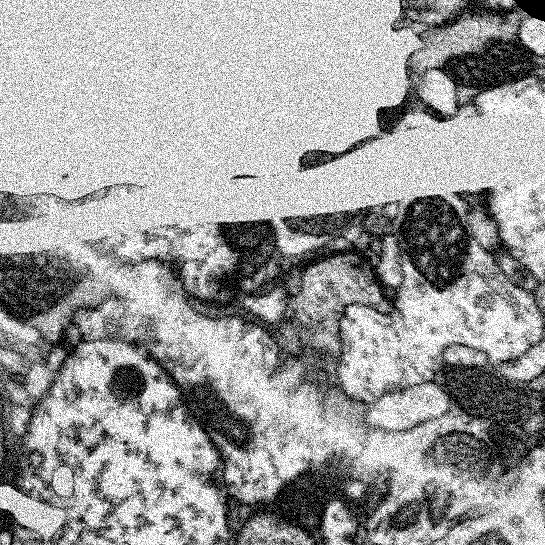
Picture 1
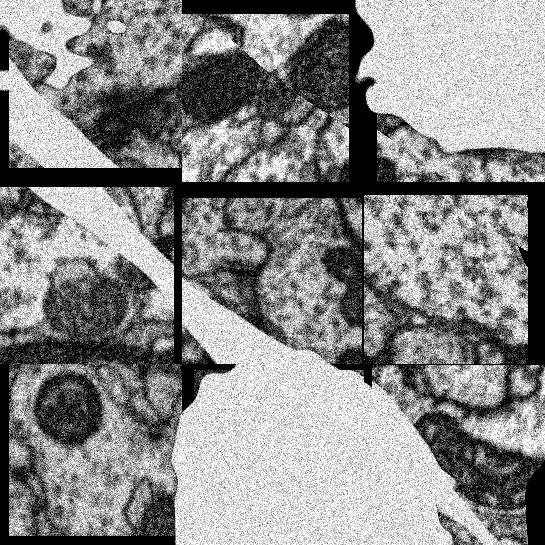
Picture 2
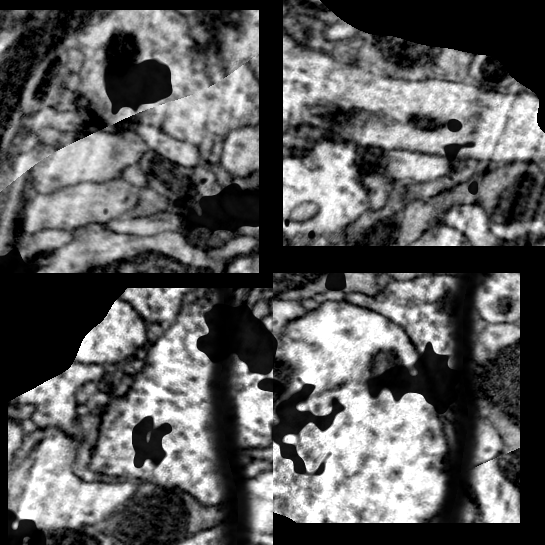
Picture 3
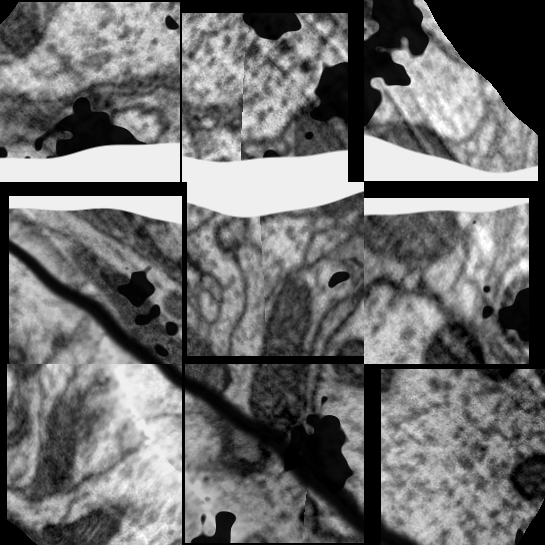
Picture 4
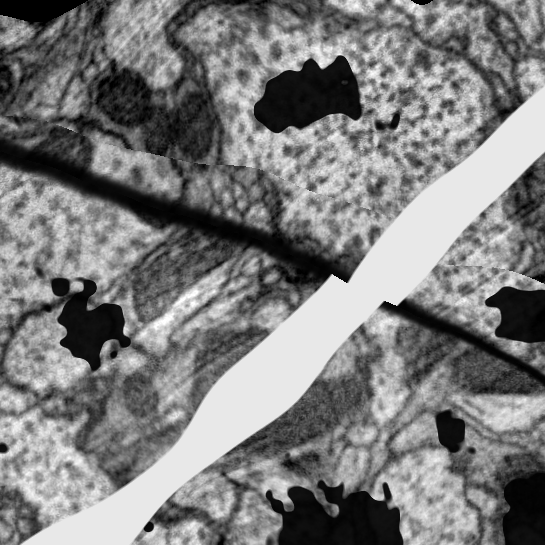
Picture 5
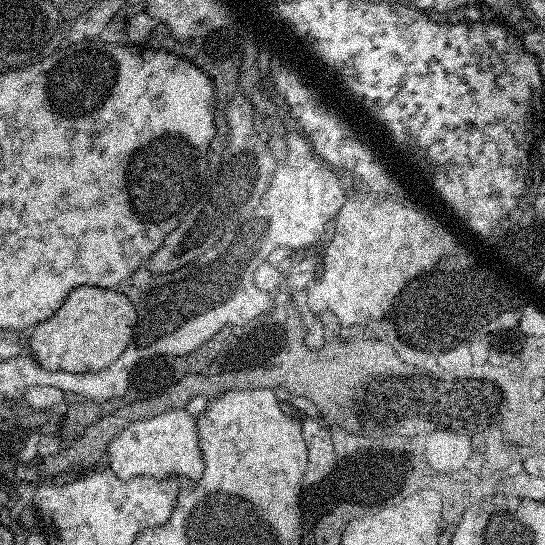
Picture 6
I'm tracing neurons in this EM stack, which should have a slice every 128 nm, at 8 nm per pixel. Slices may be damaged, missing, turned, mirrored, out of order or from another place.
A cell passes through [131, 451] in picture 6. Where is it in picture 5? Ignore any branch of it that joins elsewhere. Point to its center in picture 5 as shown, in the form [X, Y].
[205, 490]

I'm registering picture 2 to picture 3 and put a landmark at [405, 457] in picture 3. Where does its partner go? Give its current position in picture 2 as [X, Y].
[395, 261]

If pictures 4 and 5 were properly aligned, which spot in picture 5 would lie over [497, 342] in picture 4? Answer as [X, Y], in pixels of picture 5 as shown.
[33, 133]

